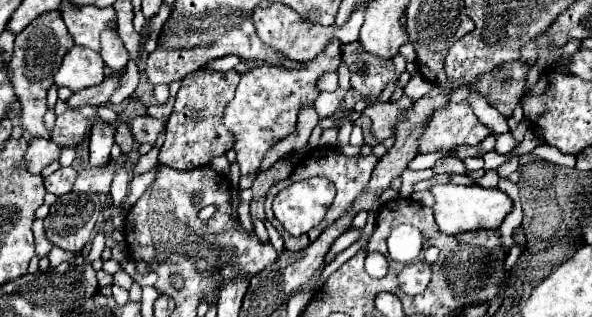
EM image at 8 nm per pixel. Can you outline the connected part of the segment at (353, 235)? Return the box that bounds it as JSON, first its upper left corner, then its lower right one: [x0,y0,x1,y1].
[324,229,361,266]

